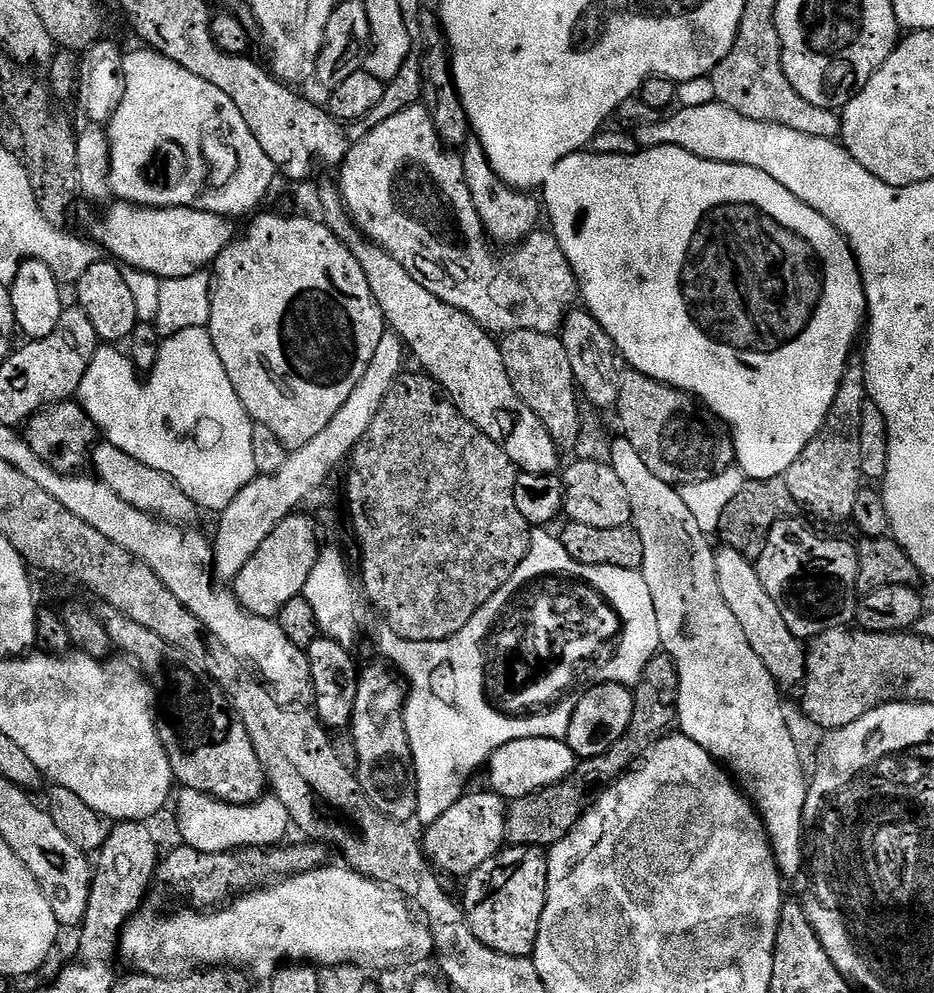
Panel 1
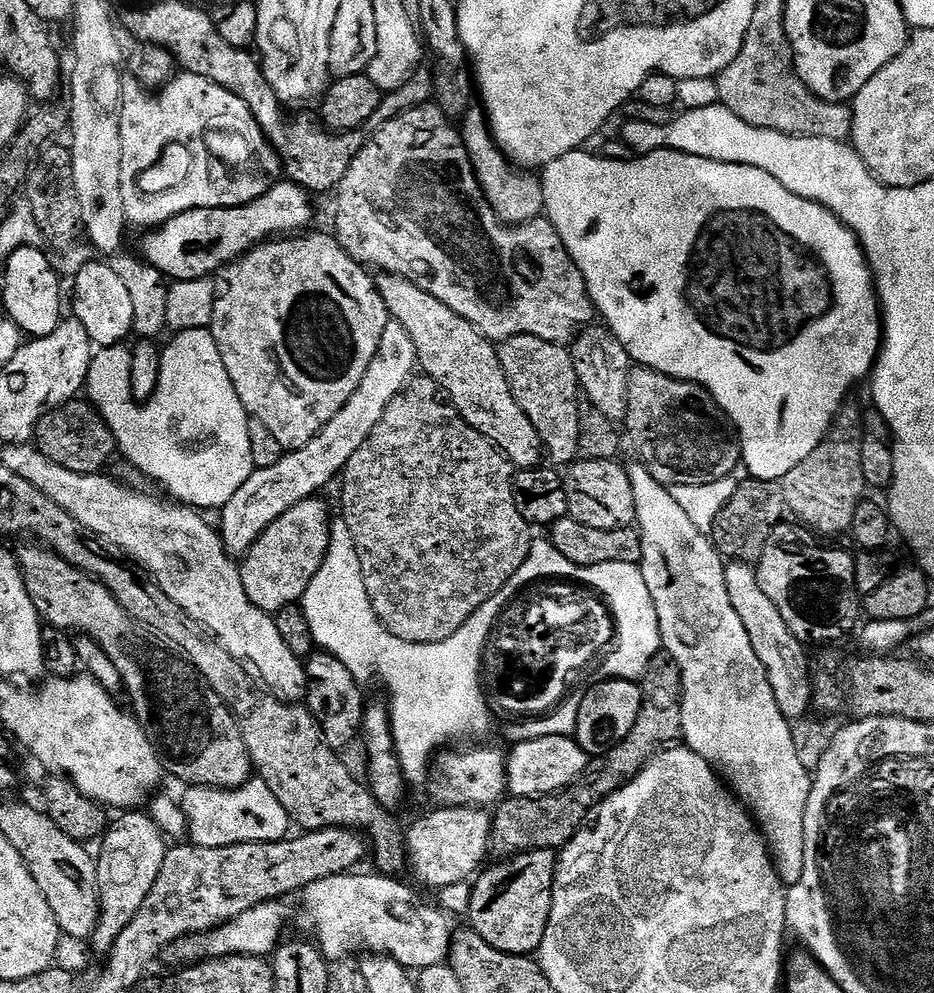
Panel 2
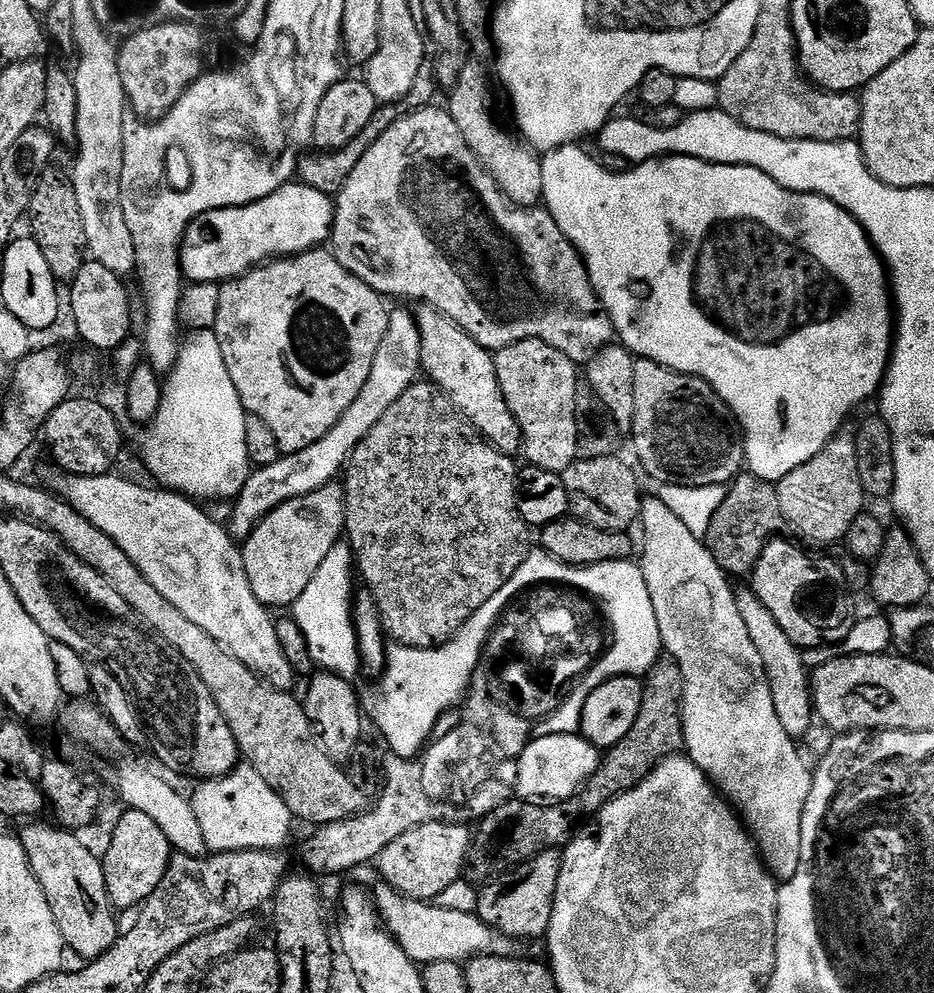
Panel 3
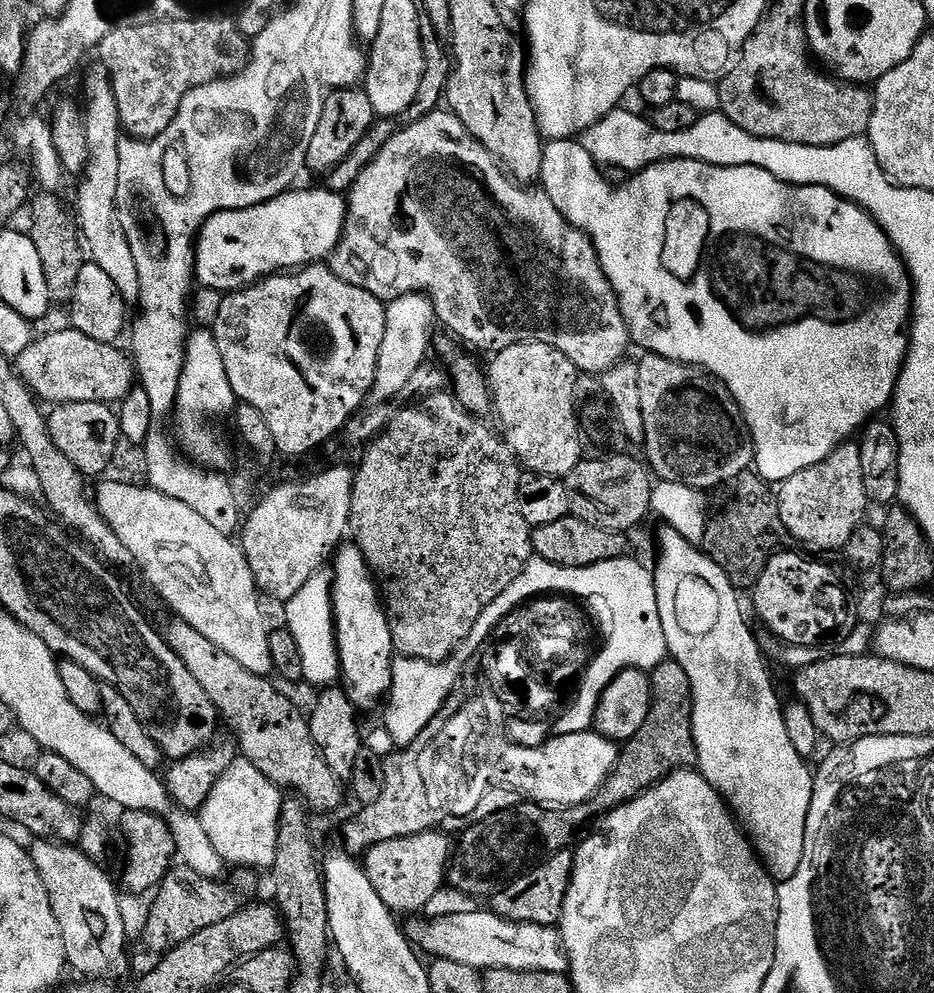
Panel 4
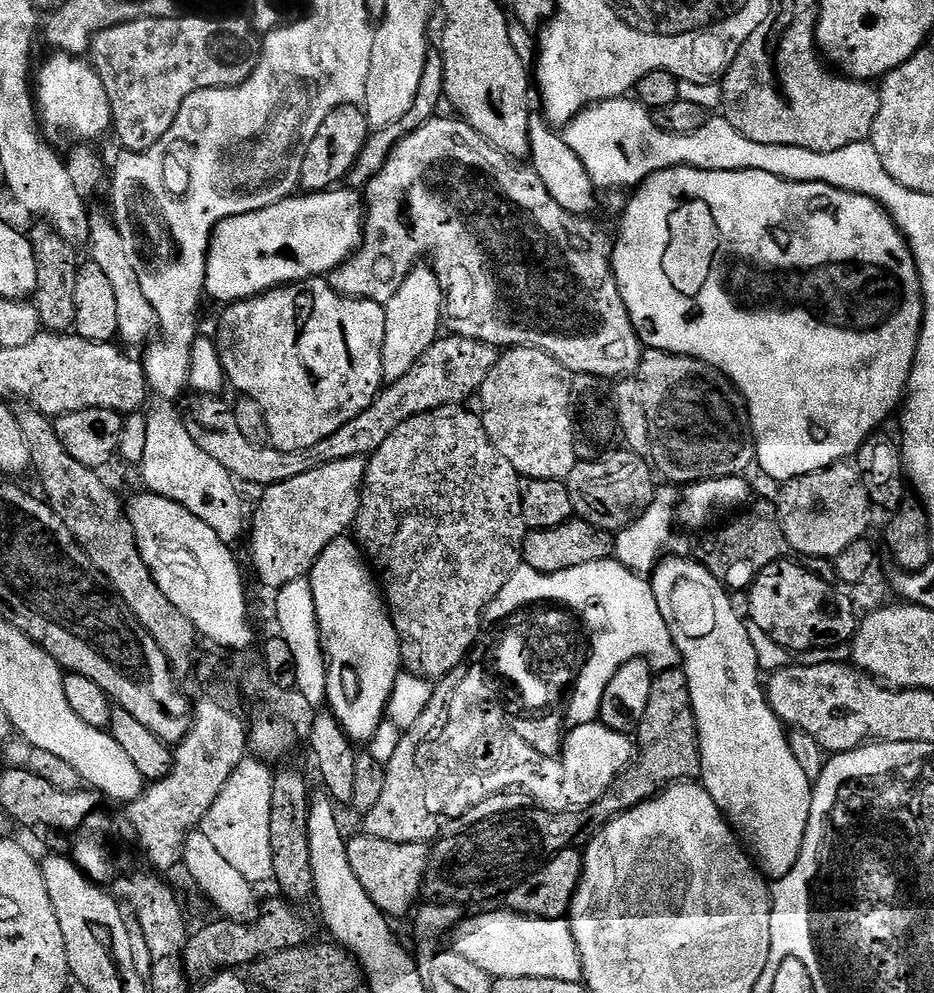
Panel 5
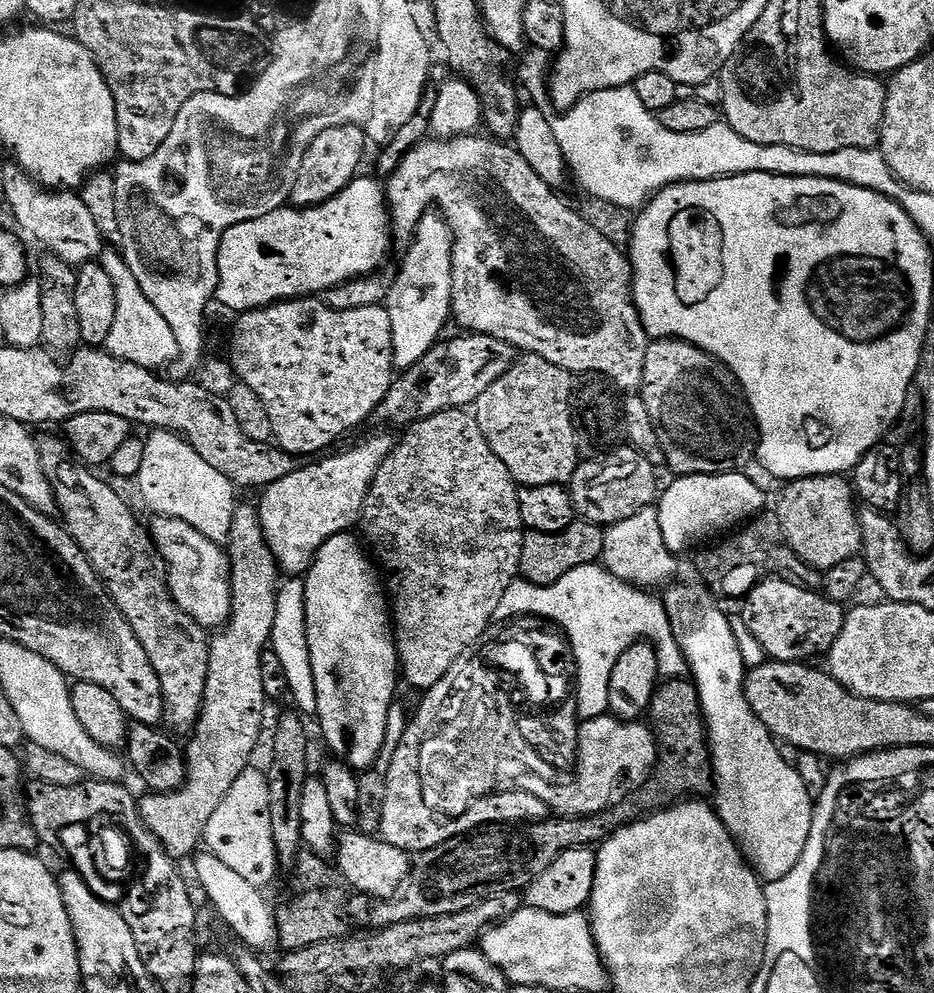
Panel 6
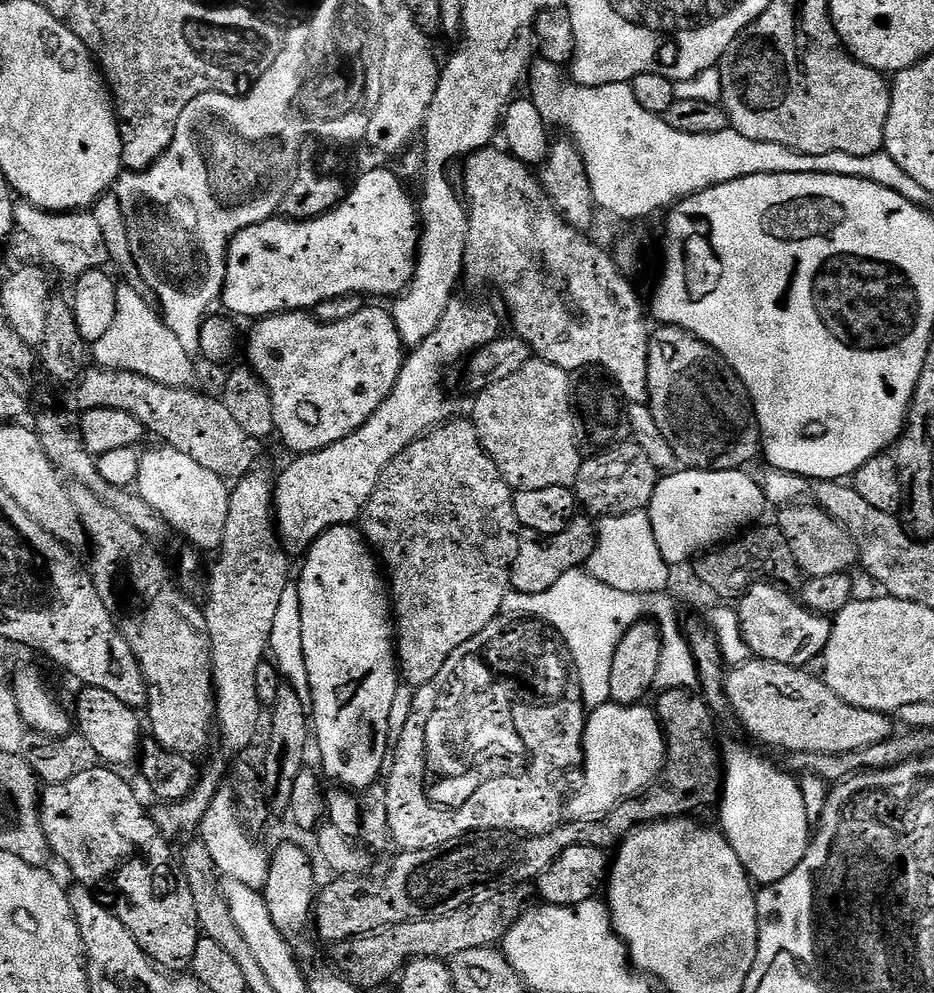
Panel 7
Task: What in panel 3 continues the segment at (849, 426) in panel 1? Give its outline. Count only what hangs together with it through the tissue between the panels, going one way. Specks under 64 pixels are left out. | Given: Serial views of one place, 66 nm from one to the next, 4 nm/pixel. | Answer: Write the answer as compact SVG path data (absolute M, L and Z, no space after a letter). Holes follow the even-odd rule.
M841 430L810 462L802 462L798 470L790 470L775 485L774 500L778 512L785 516L802 535L816 544L837 544L843 541L850 522L864 511L866 497L862 478L858 478L858 450L851 431Z

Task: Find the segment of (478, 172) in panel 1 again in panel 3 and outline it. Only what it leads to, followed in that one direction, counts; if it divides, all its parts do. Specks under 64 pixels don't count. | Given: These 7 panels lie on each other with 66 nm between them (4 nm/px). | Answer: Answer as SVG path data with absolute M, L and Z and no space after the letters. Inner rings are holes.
M470 58L462 70L462 78L458 78L456 87L449 96L452 97L449 98L448 104L446 103L446 110L454 118L454 122L458 122L458 130L462 130L462 138L466 138L466 146L474 150L474 154L482 162L485 170L492 175L494 182L502 190L502 194L520 208L537 207L544 198L541 157L529 148L527 143L522 142L515 131L507 132L500 125L500 120L496 117L496 96L492 93L492 80L488 77L487 62Z

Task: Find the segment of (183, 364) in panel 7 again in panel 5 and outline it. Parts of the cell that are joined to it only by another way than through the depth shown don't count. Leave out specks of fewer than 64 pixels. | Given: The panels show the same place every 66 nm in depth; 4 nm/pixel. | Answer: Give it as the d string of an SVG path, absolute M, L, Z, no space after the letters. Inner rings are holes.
M93 215L90 222L90 234L86 241L88 246L92 246L90 260L106 273L106 278L109 279L110 287L113 288L117 298L119 339L121 341L124 339L125 345L140 344L139 346L144 346L158 332L154 306L150 306L149 300L146 299L146 293L142 291L142 286L138 283L138 273L134 271L130 257L126 255L126 242L122 242L122 234L116 229L115 220L107 215L104 216Z

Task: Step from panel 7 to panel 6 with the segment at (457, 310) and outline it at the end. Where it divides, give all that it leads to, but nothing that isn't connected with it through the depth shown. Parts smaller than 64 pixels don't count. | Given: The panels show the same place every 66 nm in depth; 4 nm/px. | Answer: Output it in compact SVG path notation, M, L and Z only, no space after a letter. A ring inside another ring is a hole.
M372 436L337 456L325 455L323 458L313 459L290 473L286 478L274 482L269 488L263 489L261 500L258 500L262 530L266 534L266 542L276 559L276 565L281 573L288 578L300 578L307 573L316 561L318 550L330 538L339 532L348 532L359 525L360 517L364 511L364 503L372 485L372 479L378 474L382 462L391 454L394 447L393 437Z

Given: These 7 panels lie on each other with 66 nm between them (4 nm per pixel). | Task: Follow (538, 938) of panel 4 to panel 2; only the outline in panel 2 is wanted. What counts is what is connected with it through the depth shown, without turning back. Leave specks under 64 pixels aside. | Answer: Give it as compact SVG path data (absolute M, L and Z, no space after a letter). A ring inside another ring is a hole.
M345 874L322 878L318 882L310 882L299 893L300 899L300 924L304 928L316 928L314 943L324 959L329 962L344 960L355 952L379 954L388 956L409 970L419 970L426 966L438 966L445 963L448 952L452 949L454 927L448 921L444 912L423 904L416 897L412 888L407 888L400 878L393 878L388 874L375 874L376 876L356 876Z

